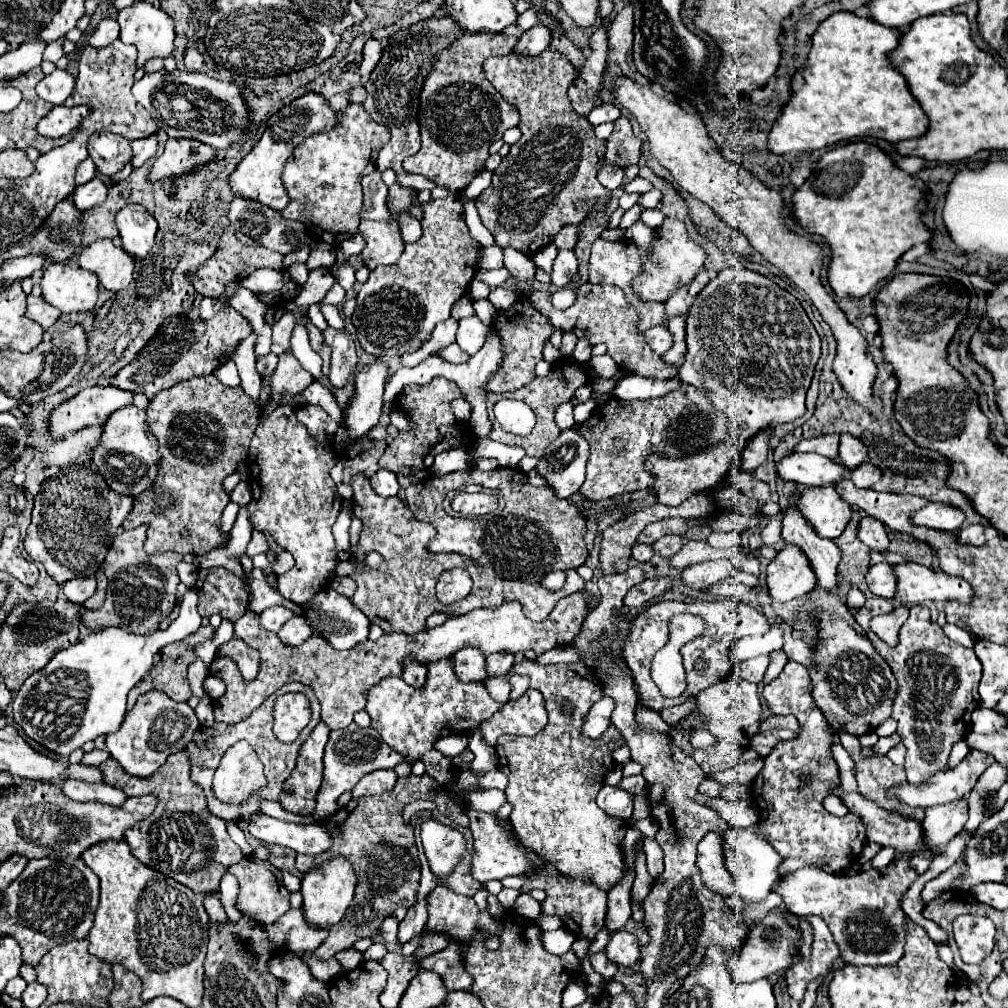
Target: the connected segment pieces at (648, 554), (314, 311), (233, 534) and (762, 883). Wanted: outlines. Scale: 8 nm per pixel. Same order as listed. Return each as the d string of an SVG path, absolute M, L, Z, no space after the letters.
M636 543L632 547L632 553L630 553L630 559L636 561L636 563L646 563L654 557L654 551L650 545L642 545L642 543Z
M312 305L312 307L308 309L308 319L310 319L310 323L312 323L312 325L316 325L320 331L328 327L326 319L324 319L324 317L322 317L322 313L320 313L320 305Z
M242 507L240 513L238 513L238 517L236 517L236 523L234 523L232 531L230 531L228 549L242 553L242 551L246 551L246 545L248 545L250 539L252 539L252 525L250 525L250 521L248 521L248 511L246 511L246 507Z
M730 827L730 829L726 829L722 839L724 839L726 867L736 881L738 895L744 897L746 901L766 899L766 895L772 891L772 885L778 881L778 865L784 861L780 857L780 853L768 841L760 839L752 827L748 827L748 829Z

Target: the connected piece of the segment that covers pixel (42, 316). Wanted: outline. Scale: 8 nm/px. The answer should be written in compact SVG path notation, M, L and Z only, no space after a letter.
M28 295L26 315L28 315L30 319L34 319L36 323L40 323L42 329L48 329L48 327L52 327L52 325L58 321L60 311L56 311L52 305L48 305L42 297L32 297L32 295Z

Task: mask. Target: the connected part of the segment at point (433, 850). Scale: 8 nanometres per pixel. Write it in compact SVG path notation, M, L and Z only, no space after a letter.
M434 819L422 823L420 835L422 835L424 853L430 861L432 873L438 877L448 875L466 851L464 837L456 829L442 825Z

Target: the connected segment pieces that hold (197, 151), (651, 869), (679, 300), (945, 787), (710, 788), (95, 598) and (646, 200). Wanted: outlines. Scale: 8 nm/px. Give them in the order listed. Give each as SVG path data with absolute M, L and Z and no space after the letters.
M168 139L164 153L154 161L154 167L150 171L150 181L186 173L188 169L200 167L200 165L212 161L214 155L216 155L216 149L212 149L200 141Z
M648 841L644 843L644 853L646 853L646 867L648 867L648 873L656 879L662 869L664 869L664 853L662 853L662 847L656 843L656 841Z
M688 287L676 291L670 301L666 303L666 311L664 311L664 325L668 325L670 319L674 319L676 315L682 315L688 311L688 303L686 303L686 297L688 297Z
M970 751L966 755L966 759L956 765L954 769L948 769L948 771L940 771L936 773L934 777L930 777L928 781L920 783L920 785L912 785L912 783L904 783L904 785L898 785L898 787L892 787L888 789L888 795L910 805L910 807L922 807L922 809L928 809L928 807L934 807L934 805L942 805L942 803L950 803L950 801L956 801L956 799L962 799L964 795L968 795L974 785L976 785L976 779L986 771L986 767L990 767L994 763L994 757L988 757L986 753L980 753L980 751Z
M704 779L704 781L700 783L698 791L700 791L702 795L706 795L706 797L718 797L720 791L722 791L722 783L712 781L712 779Z
M102 571L96 573L96 581L98 581L98 585L96 585L98 591L96 591L96 595L92 595L92 597L84 603L86 609L100 609L102 603L104 603L104 595L106 595L106 577L104 577Z
M652 189L652 191L644 193L644 195L640 195L638 205L644 207L644 209L650 209L650 207L656 207L660 203L660 199L662 199L662 193L658 193L656 189Z

